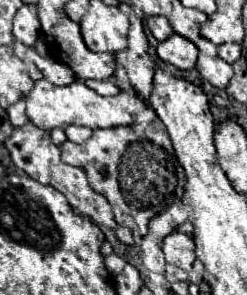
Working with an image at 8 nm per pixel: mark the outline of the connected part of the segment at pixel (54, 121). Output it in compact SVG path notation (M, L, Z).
M44 78L34 84L34 88L26 96L26 104L30 108L30 120L42 128L42 130L54 130L54 128L66 128L70 124L86 126L86 128L112 128L112 126L130 126L134 122L134 116L144 108L144 102L128 92L120 92L116 96L98 96L94 90L90 90L84 82L76 80L68 86L54 86L46 82Z

